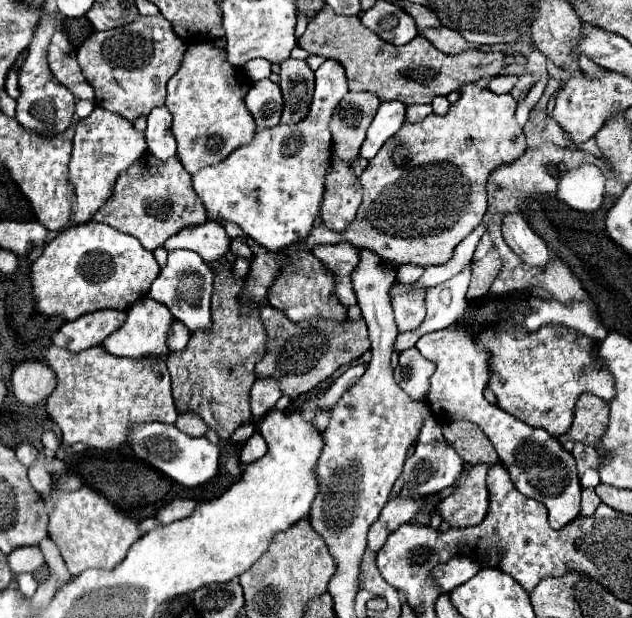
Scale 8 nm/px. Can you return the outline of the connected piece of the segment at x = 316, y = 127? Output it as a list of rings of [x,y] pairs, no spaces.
[[[325,61],[315,71],[315,95],[309,115],[297,125],[277,125],[271,129],[257,131],[253,141],[235,149],[225,161],[213,167],[203,167],[197,175],[193,175],[193,189],[203,201],[209,219],[227,219],[239,225],[245,235],[267,249],[283,249],[293,245],[295,241],[303,241],[307,233],[311,233],[315,217],[319,215],[319,203],[323,195],[323,175],[329,167],[329,147],[331,147],[331,133],[329,121],[333,111],[337,109],[339,101],[347,93],[345,69],[337,61]]]

